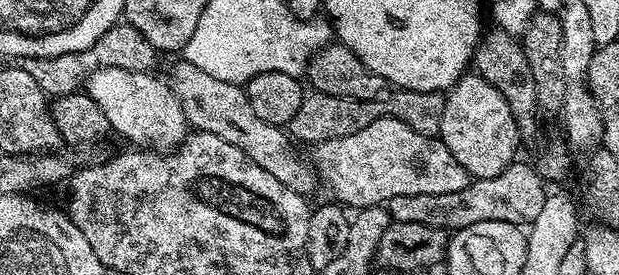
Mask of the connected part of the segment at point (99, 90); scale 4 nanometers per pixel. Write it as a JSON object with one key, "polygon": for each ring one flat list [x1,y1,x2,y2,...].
{"polygon":[[102,67,88,74,85,93,101,105,110,130,124,135,131,145,156,145,170,148,187,138,189,124,181,101,168,82,158,79,151,71,130,71,116,67]]}

